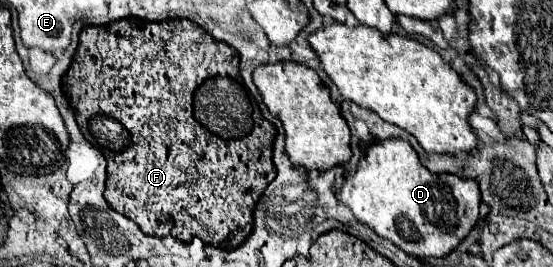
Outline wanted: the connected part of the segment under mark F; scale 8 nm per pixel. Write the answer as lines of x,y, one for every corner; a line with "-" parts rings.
129,17
129,19
109,23
109,25
99,25
99,27
91,25
91,27
85,27
81,31
75,59
73,59
69,71
63,77
63,93
65,93
65,97
69,99
69,103
75,111
75,119
79,123
81,133
85,135
87,141
97,145
107,159
105,199
115,211
119,211
121,215
135,221
141,227
141,231
147,233
147,235
155,235
155,237
171,235
171,237
175,237
177,241
183,241
183,243
189,243
193,237
199,237
207,245
213,245
213,247
219,247
219,249
235,249
241,243
245,243
247,237
253,233
253,227
255,227
253,209
255,209
261,193
265,191
265,187
275,179
275,167
273,167
273,161
271,161
273,151
271,149
273,149
273,141
277,137
277,131
271,129
267,133
267,131
261,131
261,127
253,125
253,131
247,137
221,139
221,137
209,133
205,127
201,127
193,117
193,93
209,77
241,77
239,75
239,53
233,47
229,47
227,43
215,41
197,23
187,21
187,19
149,23
149,21
143,21
143,19

